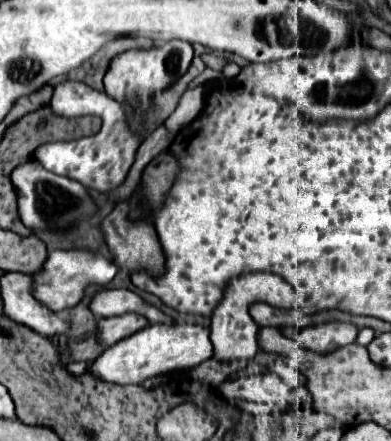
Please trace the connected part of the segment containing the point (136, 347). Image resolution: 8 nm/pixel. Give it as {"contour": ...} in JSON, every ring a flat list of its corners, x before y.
{"contour":[[175,322,175,324,151,324,137,334,119,340,119,344,109,346,93,364,91,372,105,382,121,382,121,384,139,384,145,378,163,376,175,370,191,370,199,362,213,356,213,344,209,340,209,328,191,324,191,322]]}

